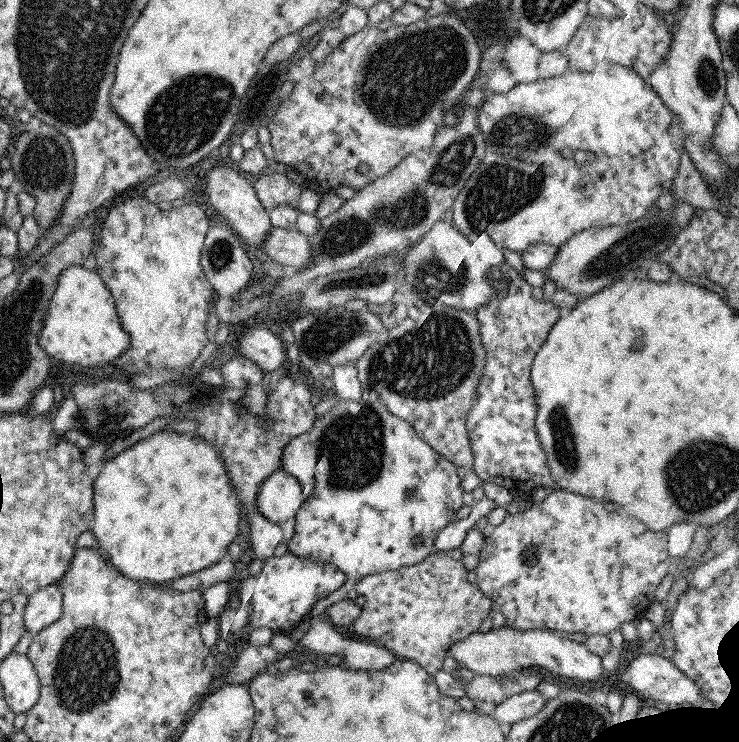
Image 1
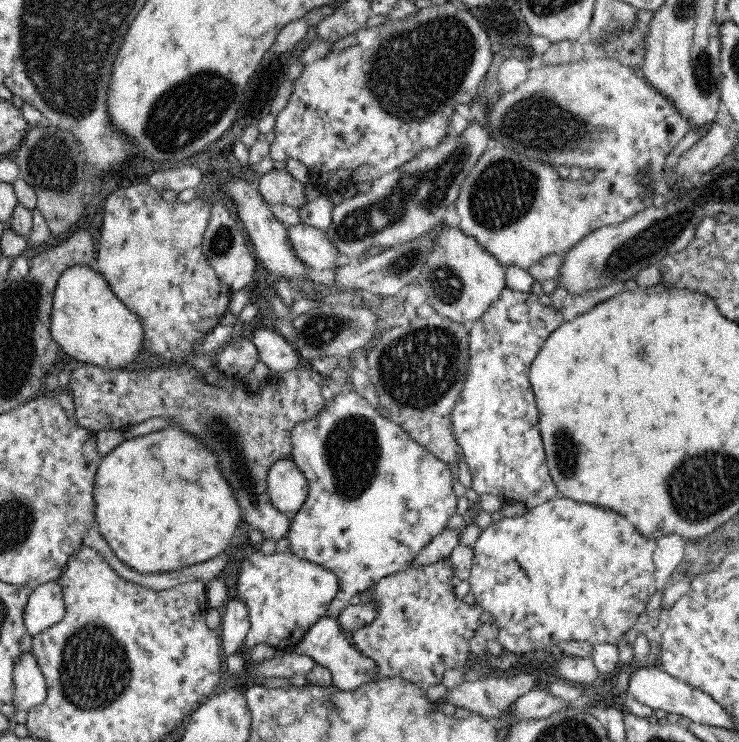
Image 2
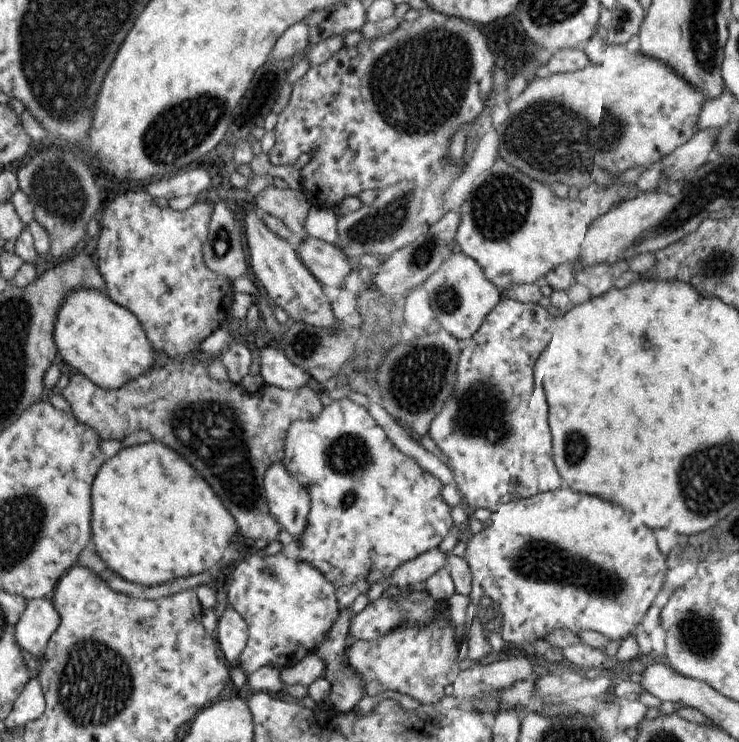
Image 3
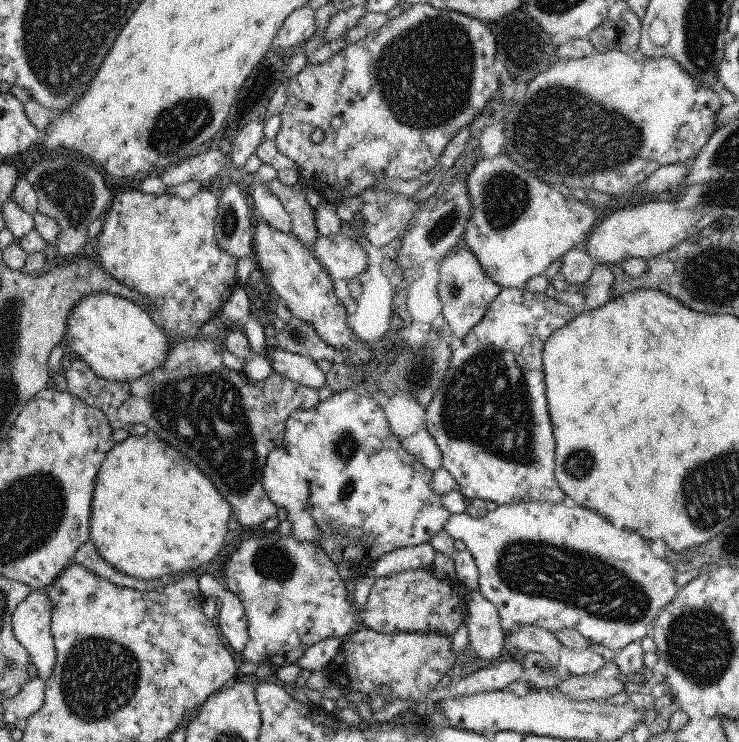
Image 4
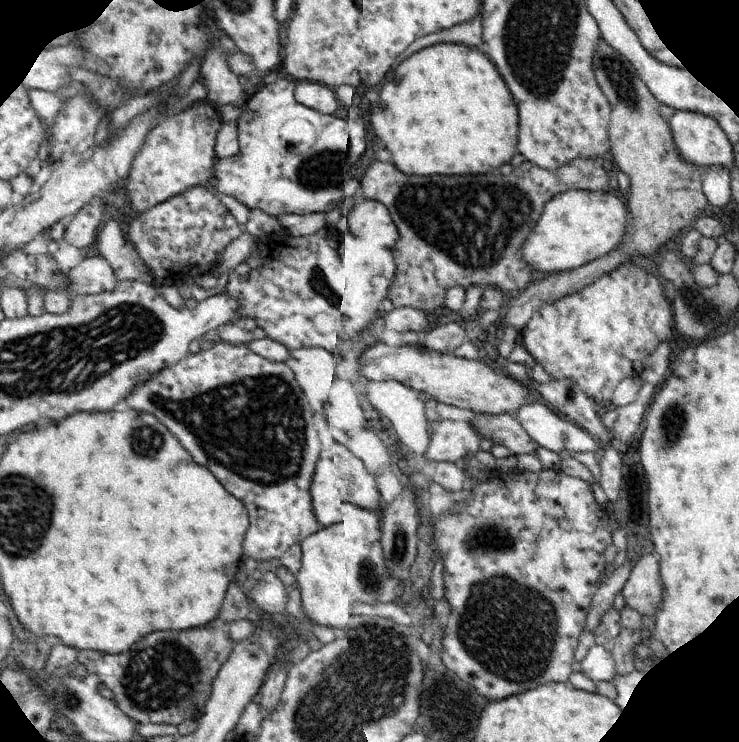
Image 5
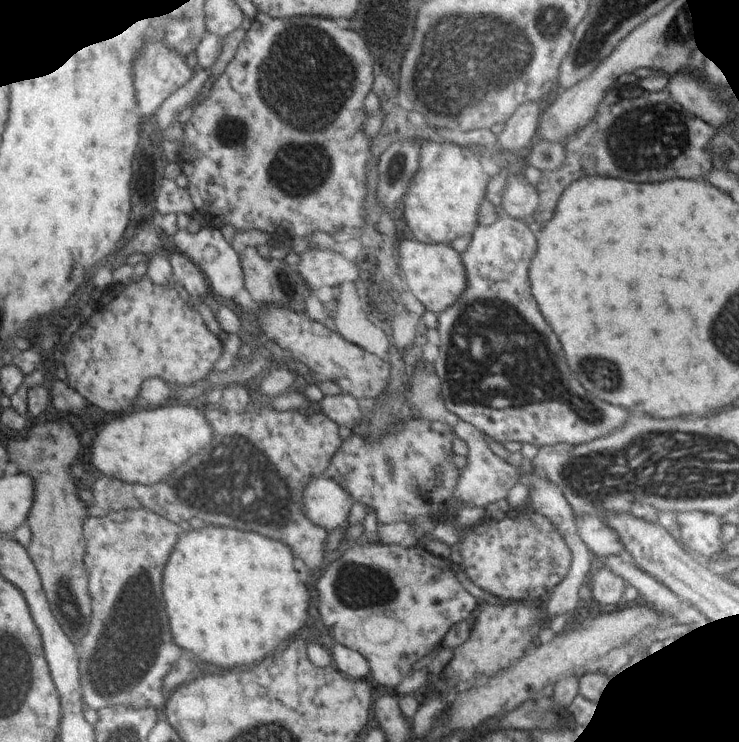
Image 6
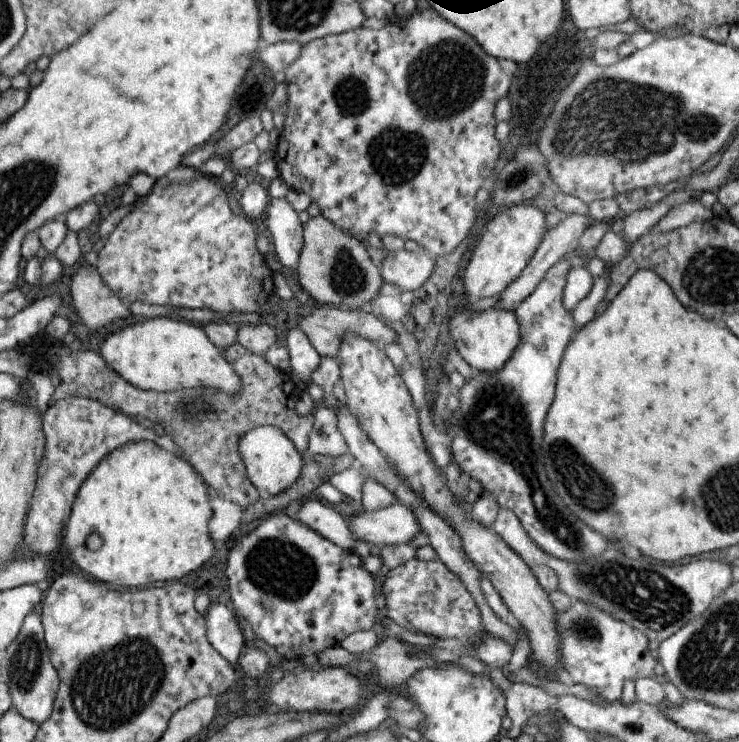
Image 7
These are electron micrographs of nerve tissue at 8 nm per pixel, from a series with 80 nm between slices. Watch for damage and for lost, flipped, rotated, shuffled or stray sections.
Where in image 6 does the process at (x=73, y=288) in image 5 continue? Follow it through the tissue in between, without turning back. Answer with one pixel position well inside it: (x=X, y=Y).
(x=601, y=541)

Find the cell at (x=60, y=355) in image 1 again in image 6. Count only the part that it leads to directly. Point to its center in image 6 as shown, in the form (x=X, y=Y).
(x=143, y=448)

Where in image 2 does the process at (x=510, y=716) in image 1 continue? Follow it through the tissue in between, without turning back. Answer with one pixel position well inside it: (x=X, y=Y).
(x=536, y=705)

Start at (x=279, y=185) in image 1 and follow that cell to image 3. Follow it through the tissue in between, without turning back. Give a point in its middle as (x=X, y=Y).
(x=289, y=204)

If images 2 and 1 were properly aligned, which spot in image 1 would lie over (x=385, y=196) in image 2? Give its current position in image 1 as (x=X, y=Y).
(x=380, y=204)

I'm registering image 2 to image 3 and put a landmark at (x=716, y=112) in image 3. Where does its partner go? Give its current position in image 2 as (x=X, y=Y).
(x=714, y=122)

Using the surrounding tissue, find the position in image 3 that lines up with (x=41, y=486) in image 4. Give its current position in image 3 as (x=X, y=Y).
(x=39, y=496)

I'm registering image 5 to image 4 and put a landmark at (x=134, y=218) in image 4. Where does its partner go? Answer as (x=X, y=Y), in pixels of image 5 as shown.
(x=648, y=330)

